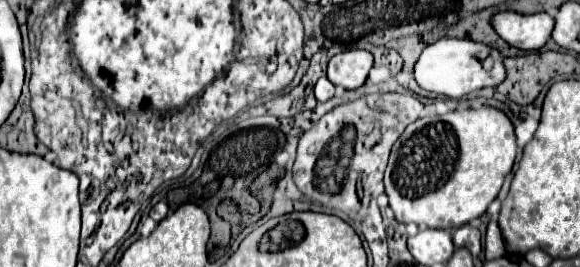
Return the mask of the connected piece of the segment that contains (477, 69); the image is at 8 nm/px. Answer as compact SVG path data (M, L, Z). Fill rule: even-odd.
M441 39L421 53L415 63L415 81L425 91L433 91L445 97L461 99L483 87L497 87L505 79L505 69L497 49L469 39Z

